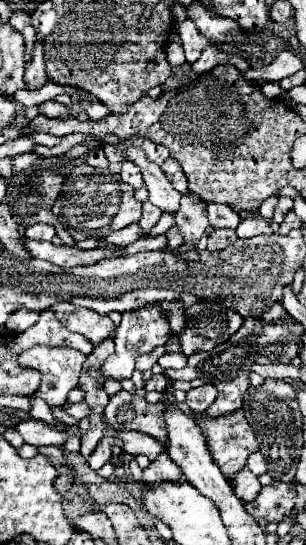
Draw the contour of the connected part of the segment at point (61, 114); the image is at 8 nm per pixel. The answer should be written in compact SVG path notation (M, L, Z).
M44 101L42 105L38 105L40 107L40 113L42 115L46 115L46 117L50 117L50 119L70 119L72 117L72 113L70 113L70 107L66 107L66 105L62 105L62 103L58 103L58 101Z

